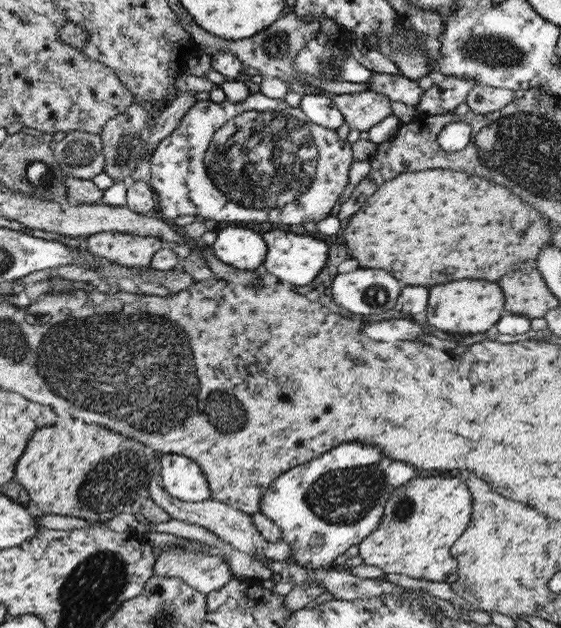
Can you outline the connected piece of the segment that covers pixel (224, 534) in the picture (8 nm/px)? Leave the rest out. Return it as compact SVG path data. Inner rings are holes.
M153 471L150 480L147 482L149 498L156 506L164 510L170 519L180 520L205 528L212 532L212 534L219 536L224 542L231 544L236 550L250 554L250 556L254 553L262 553L267 559L272 559L273 561L282 562L290 560L291 550L288 543L281 539L278 539L276 542L264 540L260 536L259 531L254 528L250 514L236 510L223 502L218 502L210 498L185 503L179 498L170 496L159 484L159 479L158 472Z

